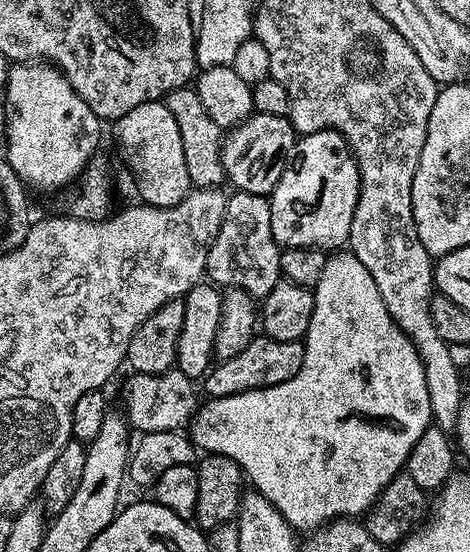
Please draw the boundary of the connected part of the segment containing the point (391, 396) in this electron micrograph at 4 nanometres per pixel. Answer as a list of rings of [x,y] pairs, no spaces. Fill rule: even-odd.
[[[336,250],[328,256],[326,268],[322,270],[322,278],[318,278],[312,297],[314,314],[310,314],[310,326],[303,339],[305,357],[302,358],[300,372],[294,374],[292,380],[279,382],[269,388],[236,393],[228,396],[228,404],[220,404],[220,408],[252,408],[252,444],[264,444],[264,492],[272,496],[272,505],[280,511],[282,518],[286,518],[288,525],[300,534],[311,534],[337,518],[363,517],[368,507],[379,498],[380,491],[407,465],[410,450],[414,450],[414,442],[418,442],[418,438],[422,438],[422,434],[433,423],[424,363],[420,361],[411,338],[397,326],[394,318],[390,318],[386,302],[382,302],[382,294],[378,294],[378,286],[374,286],[374,278],[370,278],[370,270],[366,270],[366,266],[356,260],[353,252]]]

